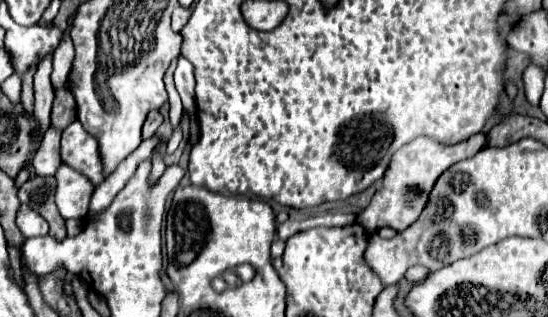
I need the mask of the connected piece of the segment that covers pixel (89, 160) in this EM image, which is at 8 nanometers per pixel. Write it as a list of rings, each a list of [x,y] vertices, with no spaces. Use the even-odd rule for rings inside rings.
[[[75,120],[61,134],[60,156],[63,164],[83,172],[91,182],[103,182],[107,174],[103,172],[99,144],[87,133],[82,124]]]

